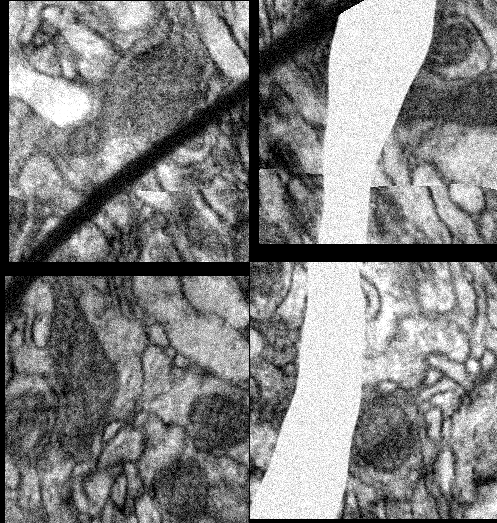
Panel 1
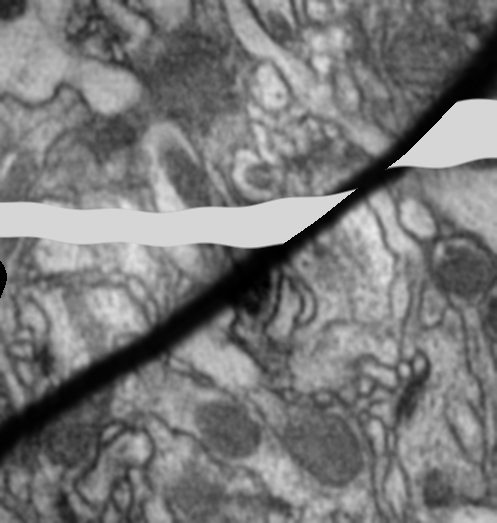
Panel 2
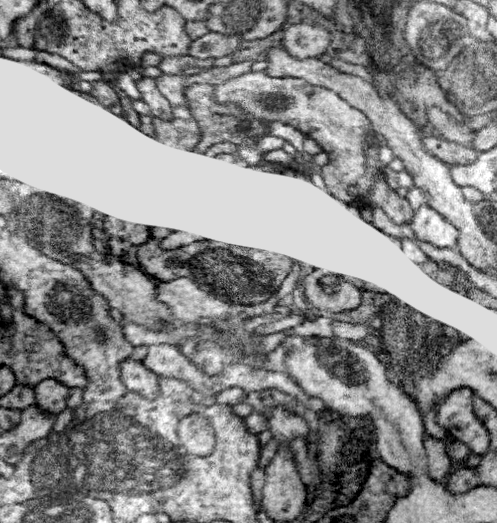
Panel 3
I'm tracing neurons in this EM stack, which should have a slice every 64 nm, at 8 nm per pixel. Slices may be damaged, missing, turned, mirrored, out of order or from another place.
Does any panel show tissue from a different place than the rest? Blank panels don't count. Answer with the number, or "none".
none

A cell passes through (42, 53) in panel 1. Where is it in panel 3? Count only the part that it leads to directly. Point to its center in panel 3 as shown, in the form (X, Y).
(437, 463)

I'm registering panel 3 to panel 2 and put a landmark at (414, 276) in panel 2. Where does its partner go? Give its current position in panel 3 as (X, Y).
(241, 59)

